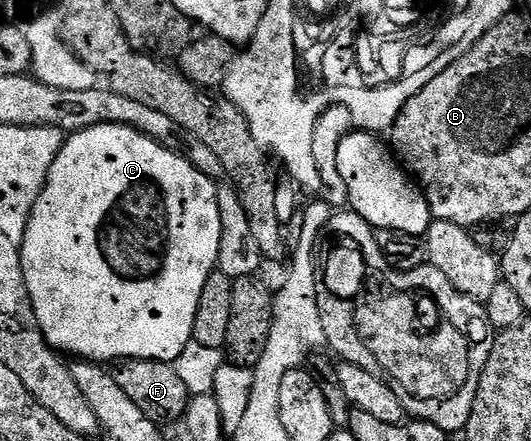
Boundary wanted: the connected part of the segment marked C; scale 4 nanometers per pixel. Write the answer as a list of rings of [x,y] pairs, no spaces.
[[[103,124],[73,132],[64,141],[60,153],[50,166],[50,174],[26,226],[26,238],[20,245],[22,274],[26,278],[26,290],[38,318],[42,334],[53,348],[61,353],[69,352],[72,358],[93,362],[123,362],[126,360],[176,361],[183,348],[193,341],[194,314],[198,314],[198,298],[202,298],[202,286],[206,278],[217,271],[218,246],[222,242],[222,218],[218,214],[216,197],[217,181],[206,178],[186,158],[166,150],[146,134],[117,124]]]

